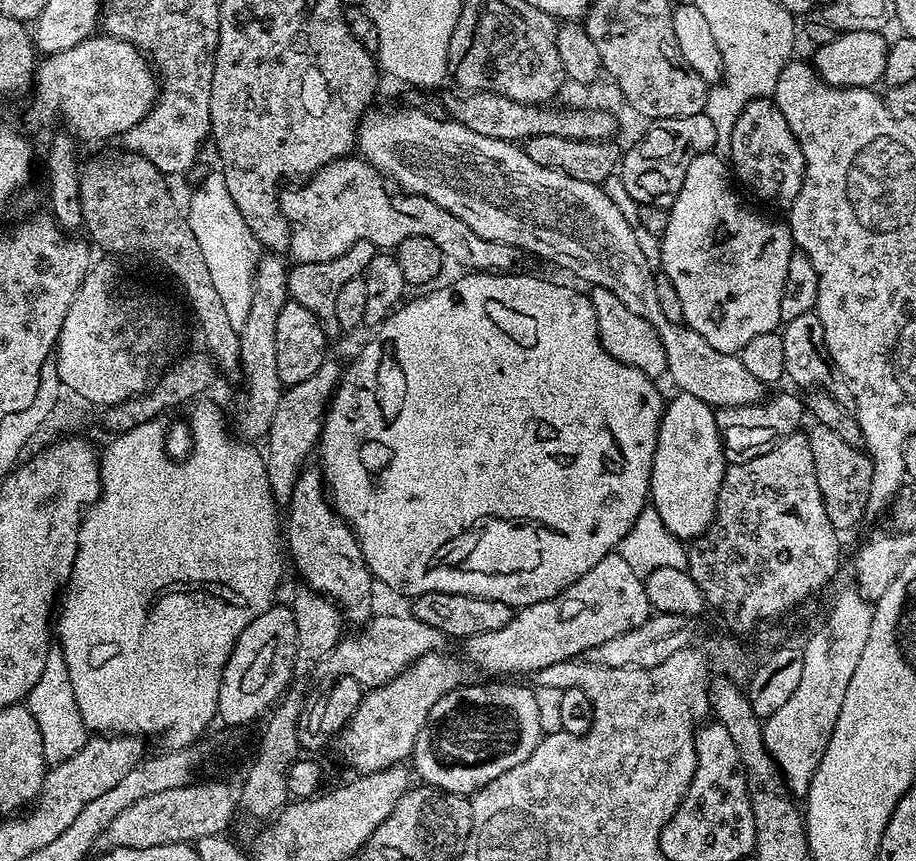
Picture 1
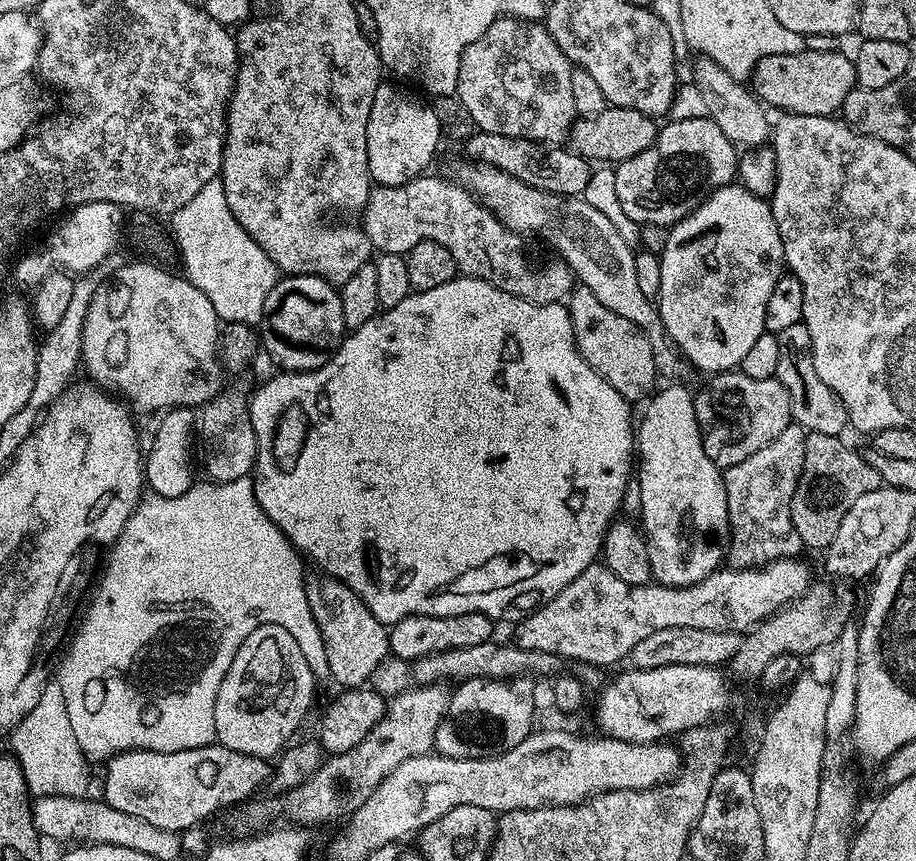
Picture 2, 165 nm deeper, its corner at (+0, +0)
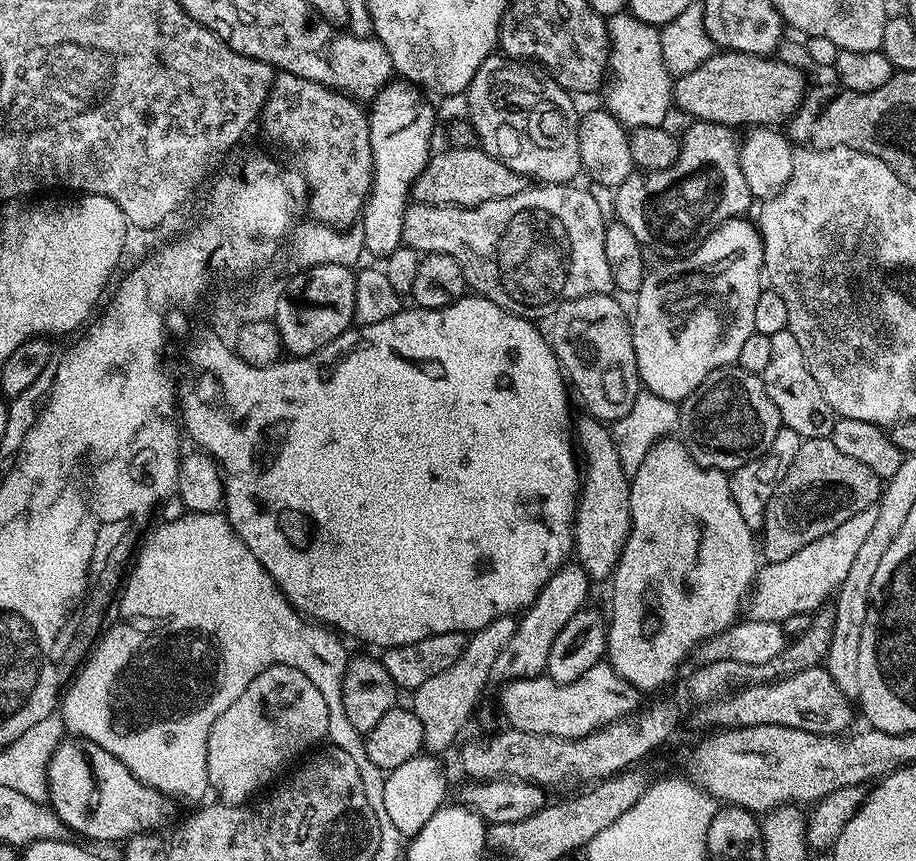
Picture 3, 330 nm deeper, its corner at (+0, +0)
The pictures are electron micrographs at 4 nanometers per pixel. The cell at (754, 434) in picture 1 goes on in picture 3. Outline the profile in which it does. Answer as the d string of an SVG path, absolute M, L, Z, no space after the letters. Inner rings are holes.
M739 366L714 370L678 405L678 432L694 462L725 474L746 466L746 462L764 453L782 426L778 410L770 402L770 394L766 394L763 379Z

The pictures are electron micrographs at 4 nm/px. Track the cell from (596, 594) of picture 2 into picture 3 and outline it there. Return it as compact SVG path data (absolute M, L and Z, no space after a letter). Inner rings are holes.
M875 507L867 508L854 514L854 518L846 518L842 526L818 538L818 542L802 546L798 554L790 554L790 558L782 558L782 562L765 563L757 571L754 587L746 604L747 615L758 622L783 625L784 620L794 614L811 614L817 608L825 607L842 586L854 558L858 558L862 542L866 542L877 519Z

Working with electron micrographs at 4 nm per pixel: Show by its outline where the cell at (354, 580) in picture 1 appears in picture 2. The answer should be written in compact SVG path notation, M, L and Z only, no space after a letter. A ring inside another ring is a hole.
M323 574L309 575L304 582L306 602L314 622L318 622L320 642L326 646L329 677L337 680L341 689L367 685L374 670L383 660L389 659L388 628L378 622L364 602L342 581Z

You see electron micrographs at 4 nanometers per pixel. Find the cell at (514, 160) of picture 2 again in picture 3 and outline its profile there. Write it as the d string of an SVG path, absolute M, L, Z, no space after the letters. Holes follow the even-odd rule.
M479 146L474 148L445 147L443 151L429 155L427 166L412 184L410 196L415 203L434 206L454 204L457 208L473 208L482 202L510 198L514 194L524 192L530 186L528 177L510 170L510 166L498 162L498 158L494 158Z

